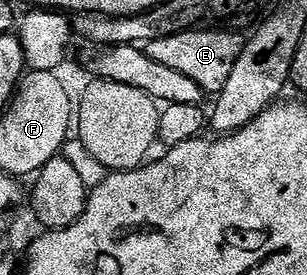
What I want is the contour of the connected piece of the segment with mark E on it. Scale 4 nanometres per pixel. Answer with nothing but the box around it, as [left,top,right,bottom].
[145,30,245,97]

